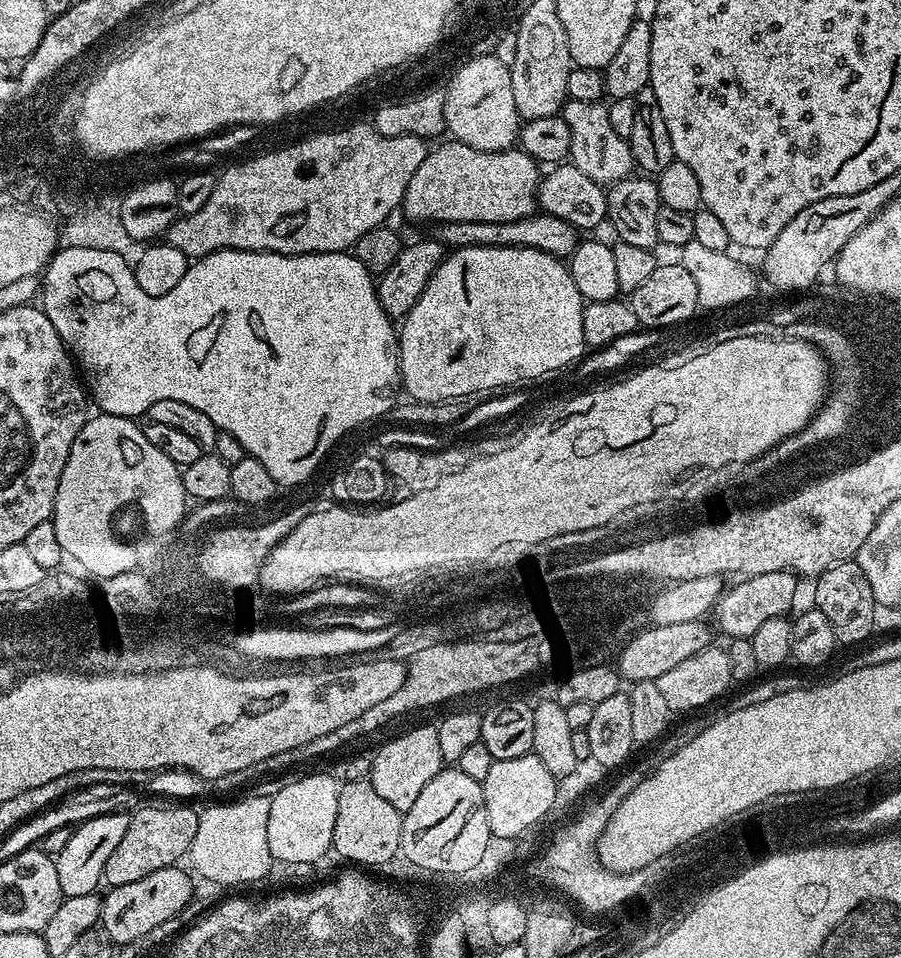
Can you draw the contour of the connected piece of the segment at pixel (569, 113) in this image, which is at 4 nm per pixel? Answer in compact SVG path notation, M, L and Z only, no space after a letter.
M568 100L562 109L566 126L570 126L570 162L591 181L601 186L611 186L633 175L635 160L632 148L625 137L615 133L610 123L607 107L596 101Z

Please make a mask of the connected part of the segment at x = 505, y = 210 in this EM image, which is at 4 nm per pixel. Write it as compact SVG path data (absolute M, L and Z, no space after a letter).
M459 142L433 147L422 166L414 170L410 186L406 186L402 212L412 220L436 220L437 225L450 222L514 222L533 215L538 208L538 185L542 179L537 161L519 150L487 152L474 150Z

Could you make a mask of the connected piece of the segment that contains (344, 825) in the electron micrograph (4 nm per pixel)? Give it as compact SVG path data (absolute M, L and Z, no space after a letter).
M367 779L347 781L340 790L338 818L334 824L332 848L344 860L353 860L353 865L379 866L388 858L401 854L404 844L404 818Z

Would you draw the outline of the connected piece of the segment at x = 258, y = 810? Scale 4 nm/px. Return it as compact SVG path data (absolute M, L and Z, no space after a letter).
M248 796L233 804L216 804L203 809L198 822L198 834L190 853L196 867L195 875L212 884L252 884L274 867L268 845L268 819L270 799L265 796Z

